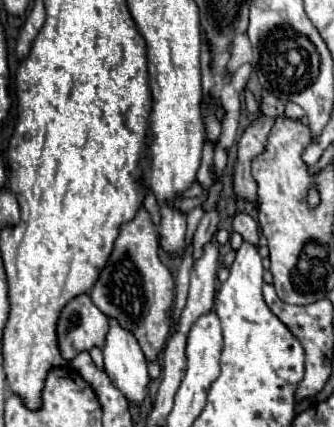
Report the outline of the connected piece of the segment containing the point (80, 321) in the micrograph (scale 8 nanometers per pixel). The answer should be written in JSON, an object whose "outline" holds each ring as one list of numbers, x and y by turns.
{"outline":[[78,295,64,307,58,319,58,345,62,357,66,361,72,361,72,357,76,357,80,351,102,347,106,331,106,315,94,307,88,295]]}

